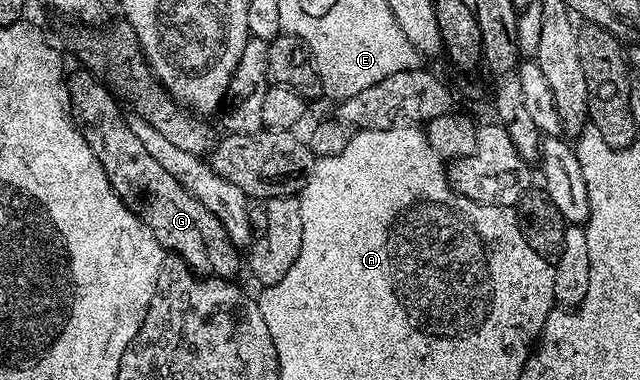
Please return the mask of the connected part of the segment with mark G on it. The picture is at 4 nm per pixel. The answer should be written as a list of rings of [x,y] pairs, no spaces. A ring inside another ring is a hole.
[[[78,68],[74,75],[66,78],[66,91],[70,97],[70,107],[74,110],[74,114],[77,114],[81,129],[86,131],[90,145],[94,146],[96,160],[100,160],[102,172],[108,176],[109,184],[120,196],[123,204],[144,223],[152,232],[152,236],[156,236],[158,243],[171,255],[181,258],[199,276],[237,279],[238,269],[241,266],[243,269],[244,262],[243,259],[242,262],[238,259],[239,247],[234,245],[228,232],[224,232],[224,224],[220,224],[220,220],[216,220],[216,216],[212,216],[212,212],[208,212],[208,208],[204,208],[204,204],[200,204],[200,200],[192,196],[192,192],[188,192],[188,188],[180,184],[180,180],[176,180],[176,176],[171,176],[144,149],[144,144],[140,144],[136,132],[132,132],[127,115],[125,113],[122,115],[123,107],[109,85],[97,73],[86,68]]]

